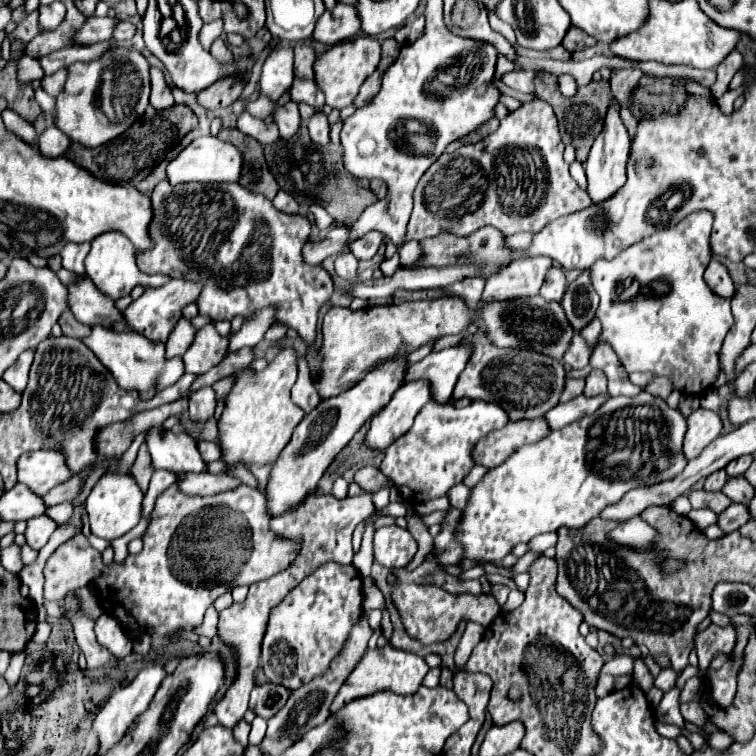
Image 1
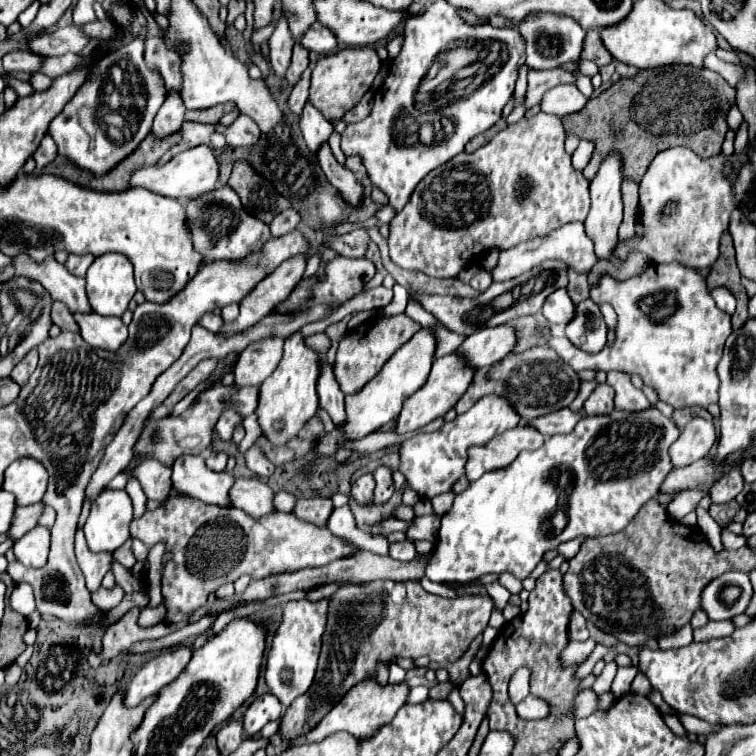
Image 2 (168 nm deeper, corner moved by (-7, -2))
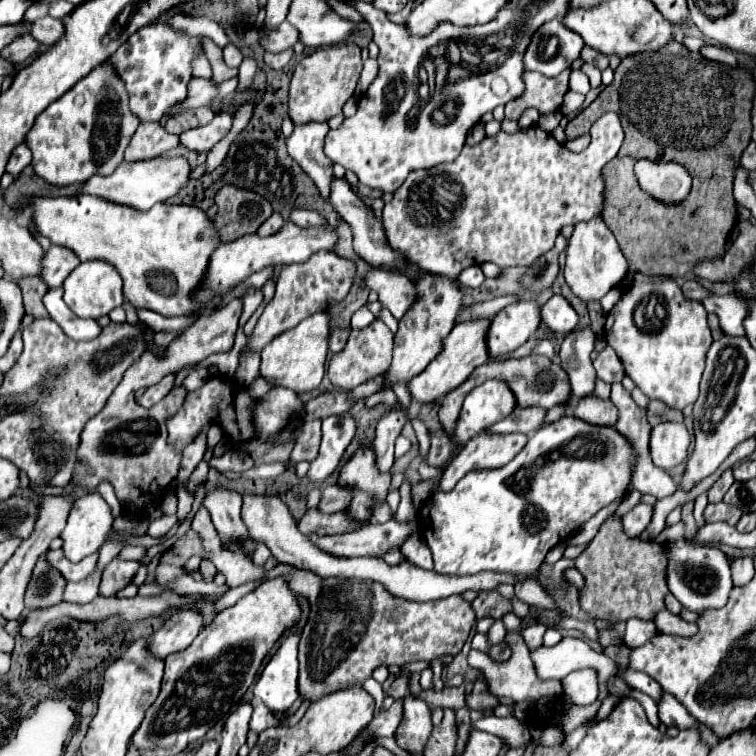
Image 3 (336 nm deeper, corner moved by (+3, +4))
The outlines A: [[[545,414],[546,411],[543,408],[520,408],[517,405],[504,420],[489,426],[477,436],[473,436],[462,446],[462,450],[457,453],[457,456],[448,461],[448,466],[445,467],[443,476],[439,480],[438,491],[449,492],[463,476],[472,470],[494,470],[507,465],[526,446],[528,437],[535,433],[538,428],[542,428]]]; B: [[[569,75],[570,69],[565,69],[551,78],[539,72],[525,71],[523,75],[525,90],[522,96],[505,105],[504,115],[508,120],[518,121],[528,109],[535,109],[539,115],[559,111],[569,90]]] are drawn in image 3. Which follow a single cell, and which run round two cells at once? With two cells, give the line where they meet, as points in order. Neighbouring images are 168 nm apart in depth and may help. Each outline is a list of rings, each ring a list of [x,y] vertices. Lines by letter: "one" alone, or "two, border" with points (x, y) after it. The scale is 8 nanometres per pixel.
A: two, border (484, 432), (519, 432), (525, 433), (528, 436)
B: one

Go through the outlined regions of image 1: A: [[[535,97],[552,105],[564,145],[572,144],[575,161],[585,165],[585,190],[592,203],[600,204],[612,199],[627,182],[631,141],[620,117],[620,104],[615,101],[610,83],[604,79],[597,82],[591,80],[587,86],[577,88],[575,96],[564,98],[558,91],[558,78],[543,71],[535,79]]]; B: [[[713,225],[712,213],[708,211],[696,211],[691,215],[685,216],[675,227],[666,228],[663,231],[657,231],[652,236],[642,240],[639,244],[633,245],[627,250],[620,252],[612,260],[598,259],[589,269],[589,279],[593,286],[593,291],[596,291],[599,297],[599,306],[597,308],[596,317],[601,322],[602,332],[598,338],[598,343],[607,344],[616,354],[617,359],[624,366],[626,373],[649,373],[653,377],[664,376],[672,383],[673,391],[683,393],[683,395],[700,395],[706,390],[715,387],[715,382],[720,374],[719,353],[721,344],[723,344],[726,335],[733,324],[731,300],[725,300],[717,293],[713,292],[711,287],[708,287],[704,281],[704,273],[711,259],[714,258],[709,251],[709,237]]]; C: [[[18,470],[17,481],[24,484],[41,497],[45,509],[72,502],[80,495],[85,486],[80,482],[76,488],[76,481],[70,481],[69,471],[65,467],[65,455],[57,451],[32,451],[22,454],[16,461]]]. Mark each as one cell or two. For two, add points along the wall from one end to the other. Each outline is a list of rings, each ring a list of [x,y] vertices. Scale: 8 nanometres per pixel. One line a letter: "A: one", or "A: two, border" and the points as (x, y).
A: two, border (614, 100), (607, 109), (603, 126), (593, 139), (584, 163)
B: one
C: two, border (70, 481), (62, 482), (40, 496)

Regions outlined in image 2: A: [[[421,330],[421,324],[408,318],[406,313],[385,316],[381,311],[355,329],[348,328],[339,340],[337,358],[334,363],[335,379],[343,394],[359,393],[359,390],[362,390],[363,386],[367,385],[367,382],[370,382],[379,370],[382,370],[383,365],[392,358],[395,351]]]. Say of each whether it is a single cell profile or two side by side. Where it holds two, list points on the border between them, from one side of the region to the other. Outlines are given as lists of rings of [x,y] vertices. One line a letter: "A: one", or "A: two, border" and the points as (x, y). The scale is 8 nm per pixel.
A: one

